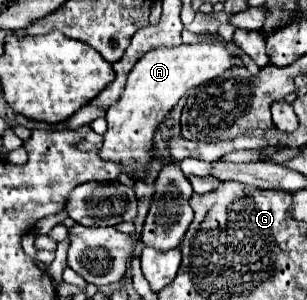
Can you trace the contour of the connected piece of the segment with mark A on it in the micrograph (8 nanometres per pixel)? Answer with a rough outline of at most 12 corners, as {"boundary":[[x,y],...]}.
{"boundary":[[222,42],[160,48],[106,112],[100,158],[142,180],[184,92],[222,76]]}

